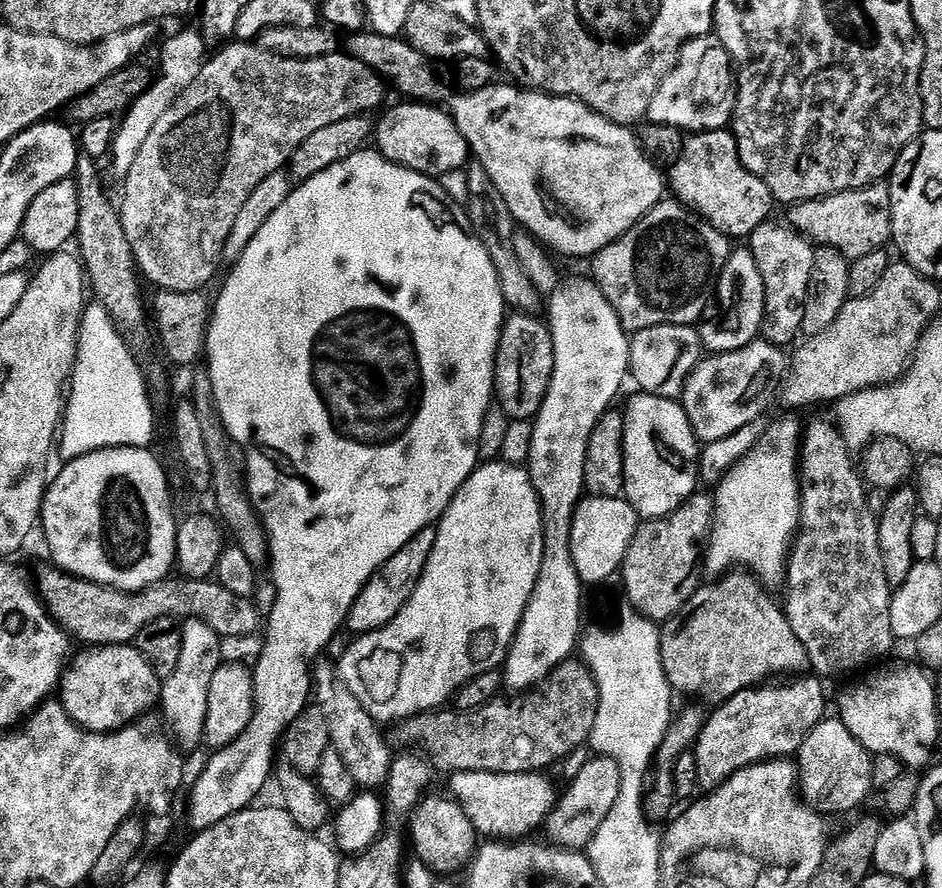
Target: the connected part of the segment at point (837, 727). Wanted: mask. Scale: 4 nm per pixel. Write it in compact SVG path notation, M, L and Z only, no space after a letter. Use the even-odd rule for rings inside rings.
M826 718L807 736L796 760L800 793L807 806L821 814L848 812L871 793L871 753L851 734L839 718Z

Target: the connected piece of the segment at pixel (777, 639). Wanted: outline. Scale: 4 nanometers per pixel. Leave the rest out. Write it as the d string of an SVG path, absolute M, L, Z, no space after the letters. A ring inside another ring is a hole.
M732 574L712 583L716 584L708 584L700 589L697 587L690 602L686 602L686 606L682 606L676 616L667 620L660 634L662 666L665 667L666 678L677 693L685 692L688 696L709 700L712 706L719 706L747 688L771 681L768 680L771 676L792 678L800 674L795 672L809 667L807 650L802 642L798 642L785 609L781 605L779 608L764 593L765 585L755 575Z

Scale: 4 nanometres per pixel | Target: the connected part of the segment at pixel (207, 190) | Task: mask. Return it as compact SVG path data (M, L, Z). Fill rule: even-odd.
M232 42L223 50L217 51L217 56L207 61L203 68L202 82L196 83L186 93L182 93L173 105L166 110L162 118L159 118L146 142L143 142L131 157L132 165L128 168L128 177L124 180L124 201L118 204L120 221L126 230L126 242L130 242L130 250L136 259L136 267L142 273L143 279L152 284L157 284L157 289L165 292L198 292L207 289L207 284L216 276L216 267L221 267L226 238L230 238L230 229L238 218L242 206L246 206L246 198L258 190L261 182L266 182L270 174L281 171L291 161L292 156L310 138L310 134L324 129L326 126L334 126L334 122L342 122L351 116L372 114L372 111L384 100L384 85L381 73L363 65L354 57L337 50L330 56L322 58L310 58L309 60L287 60L276 56L267 48L256 42ZM244 104L252 104L256 112L240 112Z

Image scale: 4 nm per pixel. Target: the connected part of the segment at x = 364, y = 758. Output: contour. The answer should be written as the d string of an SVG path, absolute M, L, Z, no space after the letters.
M317 659L314 664L314 704L325 715L329 726L331 751L338 753L342 762L346 762L346 770L350 770L357 785L368 790L383 789L388 783L394 753L388 749L380 733L381 725L362 706L362 702L358 702L350 686L340 676L337 665L324 659Z

